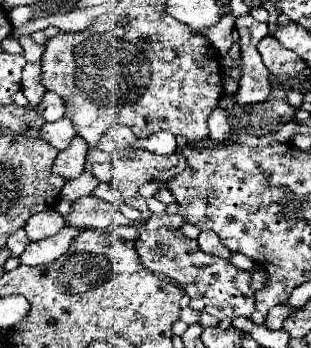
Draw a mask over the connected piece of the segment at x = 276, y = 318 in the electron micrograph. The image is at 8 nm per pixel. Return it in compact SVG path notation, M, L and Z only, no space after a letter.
M278 304L274 306L270 312L268 312L268 318L266 318L266 328L268 330L280 330L282 328L282 322L284 318L288 318L292 312L290 306L284 306L284 304Z

